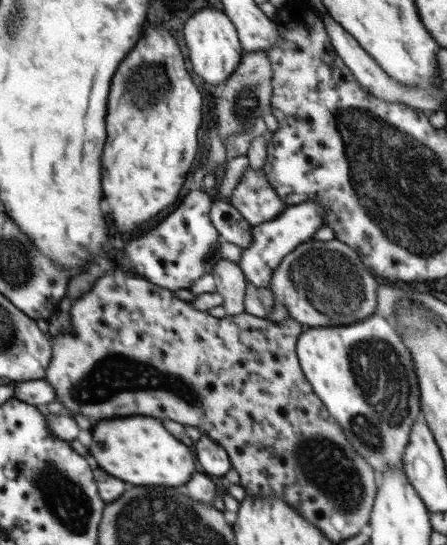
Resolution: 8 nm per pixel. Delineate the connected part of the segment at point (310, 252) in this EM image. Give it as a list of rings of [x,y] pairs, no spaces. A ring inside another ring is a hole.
[[[311,239],[300,244],[279,263],[271,277],[268,289],[273,291],[275,300],[285,305],[290,315],[304,328],[347,326],[377,313],[377,293],[379,282],[350,246],[340,240],[318,241]]]

